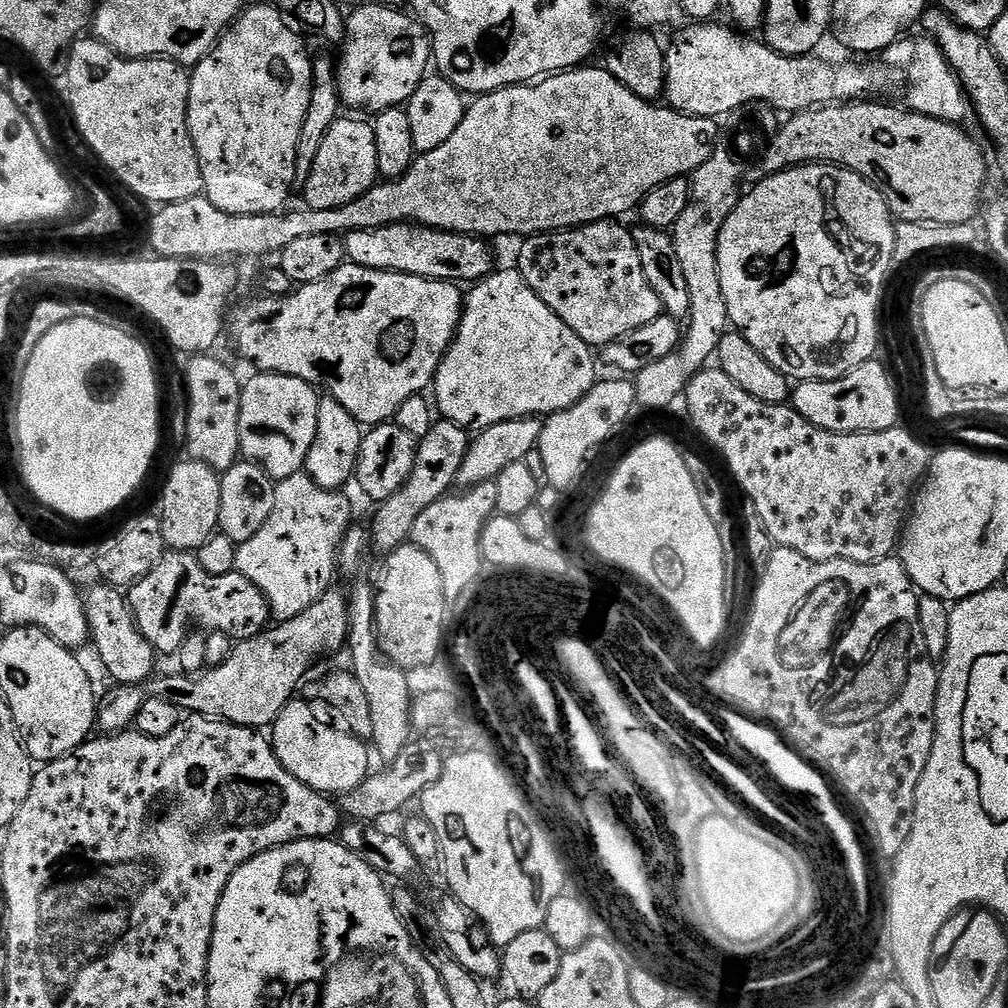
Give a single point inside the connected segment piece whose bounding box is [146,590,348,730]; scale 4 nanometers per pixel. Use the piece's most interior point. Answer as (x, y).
(254, 685)

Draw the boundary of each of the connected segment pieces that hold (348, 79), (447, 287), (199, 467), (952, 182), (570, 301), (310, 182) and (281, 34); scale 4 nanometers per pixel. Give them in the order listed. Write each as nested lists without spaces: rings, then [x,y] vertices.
[[[379,2],[361,3],[347,21],[348,34],[339,49],[336,65],[341,105],[345,109],[361,108],[369,114],[407,105],[414,90],[429,75],[434,60],[428,29],[407,11],[387,8]]]
[[[345,262],[338,270],[334,270],[334,274],[326,274],[326,278],[313,284],[301,284],[288,296],[264,294],[260,296],[261,300],[252,300],[249,304],[238,305],[237,308],[235,305],[230,312],[230,332],[232,328],[232,340],[236,343],[237,350],[261,373],[278,372],[281,376],[302,378],[307,384],[317,389],[325,388],[328,391],[325,393],[342,406],[346,406],[346,410],[350,410],[350,414],[361,426],[386,424],[395,417],[396,411],[407,399],[427,393],[433,387],[436,371],[440,368],[442,358],[448,352],[449,344],[456,337],[456,327],[460,325],[460,315],[464,312],[465,293],[459,292],[456,288],[459,287],[451,280],[431,280],[401,272],[383,272],[377,268],[367,268],[361,264]]]
[[[185,461],[173,468],[162,494],[162,510],[158,512],[165,545],[180,552],[196,551],[215,535],[221,512],[219,473],[205,463]]]
[[[872,102],[810,108],[785,119],[784,129],[773,138],[764,156],[763,171],[771,174],[801,164],[838,164],[879,188],[897,221],[975,221],[982,208],[980,191],[988,180],[988,164],[983,150],[963,132],[965,129],[903,107],[868,103]]]
[[[600,220],[596,224],[584,224],[581,228],[569,228],[558,232],[542,232],[529,236],[520,248],[518,267],[522,278],[526,278],[526,286],[582,338],[593,350],[603,350],[610,342],[622,338],[622,334],[630,334],[630,330],[638,330],[638,326],[646,326],[646,322],[654,322],[662,314],[658,294],[646,282],[646,274],[642,274],[642,262],[638,259],[638,246],[634,242],[632,232],[624,229],[620,222]]]
[[[338,119],[334,126],[330,126],[330,134],[322,138],[310,178],[302,185],[303,203],[313,210],[341,208],[346,206],[346,202],[354,202],[354,198],[366,194],[366,190],[377,183],[379,176],[378,146],[374,142],[372,124],[364,120]]]
[[[270,2],[245,7],[220,41],[191,69],[188,129],[200,159],[203,195],[231,216],[279,213],[296,184],[298,138],[310,106],[313,57],[307,56],[308,48],[295,30],[285,13]]]

